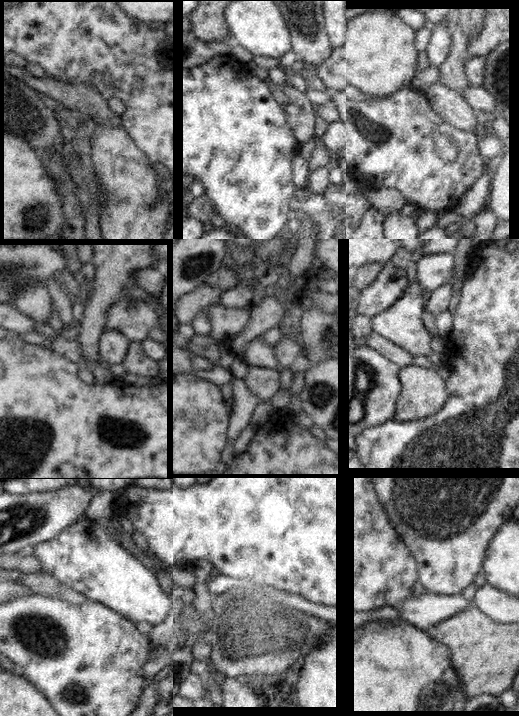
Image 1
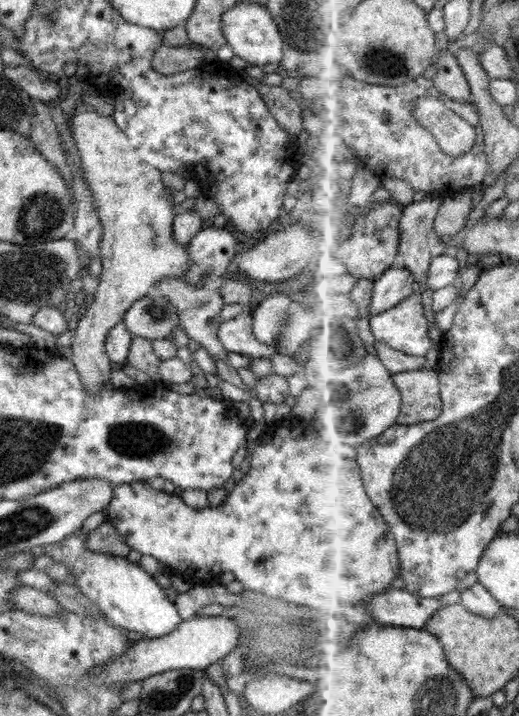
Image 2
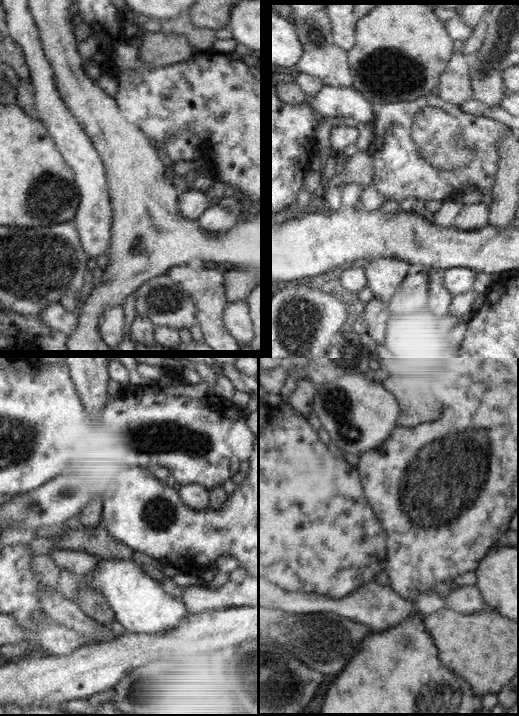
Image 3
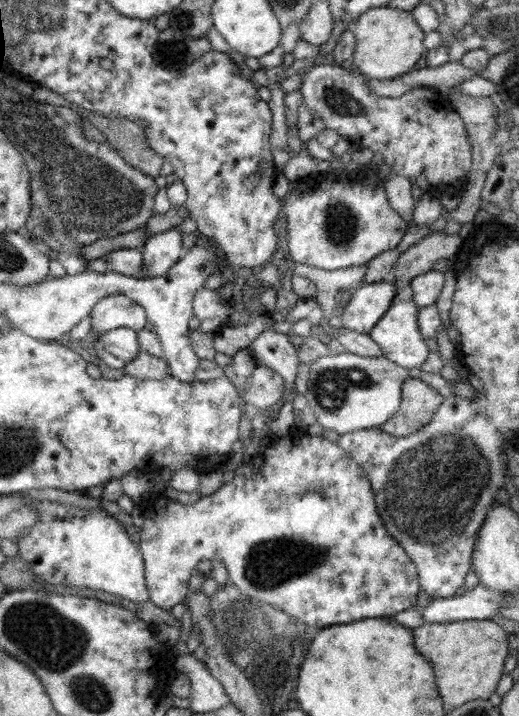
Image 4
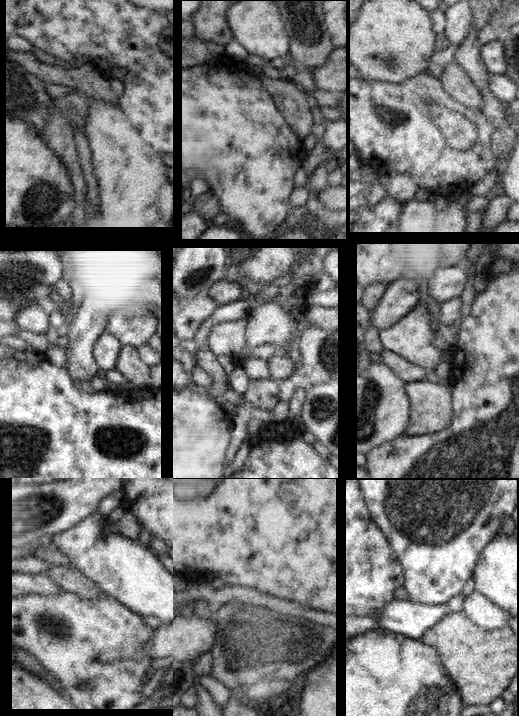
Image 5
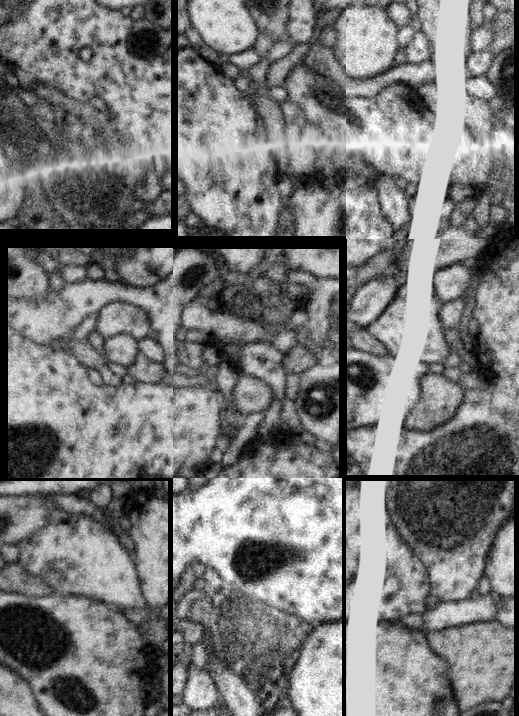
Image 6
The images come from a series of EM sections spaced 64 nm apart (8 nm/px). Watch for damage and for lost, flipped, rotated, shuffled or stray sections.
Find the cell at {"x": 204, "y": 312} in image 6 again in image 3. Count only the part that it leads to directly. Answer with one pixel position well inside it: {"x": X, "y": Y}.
{"x": 237, "y": 319}

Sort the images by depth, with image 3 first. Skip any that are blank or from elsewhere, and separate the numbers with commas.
3, 2, 5, 1, 6, 4

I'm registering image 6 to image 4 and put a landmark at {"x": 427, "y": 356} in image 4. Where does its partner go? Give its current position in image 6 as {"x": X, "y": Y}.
{"x": 448, "y": 353}

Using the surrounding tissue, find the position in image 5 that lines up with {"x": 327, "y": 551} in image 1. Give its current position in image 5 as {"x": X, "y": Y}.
{"x": 326, "y": 561}

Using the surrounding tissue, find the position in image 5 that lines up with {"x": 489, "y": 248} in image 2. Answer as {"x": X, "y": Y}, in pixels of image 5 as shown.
{"x": 499, "y": 258}

